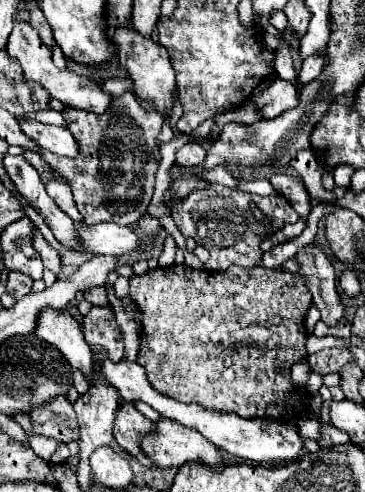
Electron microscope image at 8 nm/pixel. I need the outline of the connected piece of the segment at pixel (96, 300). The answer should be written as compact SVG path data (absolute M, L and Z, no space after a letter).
M94 286L90 290L84 292L86 300L94 306L110 306L110 300L108 300L108 292L106 292L106 286Z

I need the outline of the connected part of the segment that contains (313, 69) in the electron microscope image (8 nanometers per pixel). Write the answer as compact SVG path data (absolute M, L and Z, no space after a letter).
M308 56L308 58L304 58L302 68L300 68L300 72L298 72L300 82L308 84L308 82L312 82L314 78L318 78L322 66L324 66L324 60L320 60L318 56Z

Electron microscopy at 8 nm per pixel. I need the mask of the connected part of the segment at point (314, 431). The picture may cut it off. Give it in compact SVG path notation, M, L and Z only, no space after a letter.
M313 418L298 419L297 426L299 426L299 434L303 439L319 441L320 424L317 420Z

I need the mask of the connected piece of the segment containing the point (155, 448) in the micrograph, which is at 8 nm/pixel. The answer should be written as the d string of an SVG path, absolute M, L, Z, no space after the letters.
M160 418L158 420L158 428L156 428L156 434L152 436L146 436L144 442L142 442L142 448L144 452L160 466L160 468L180 468L182 464L186 462L196 462L196 464L204 464L208 468L224 468L226 462L220 454L220 448L218 446L212 446L212 442L208 442L208 438L204 438L200 432L192 430L192 428L186 428L182 426L180 422L176 420L170 420L170 418Z

